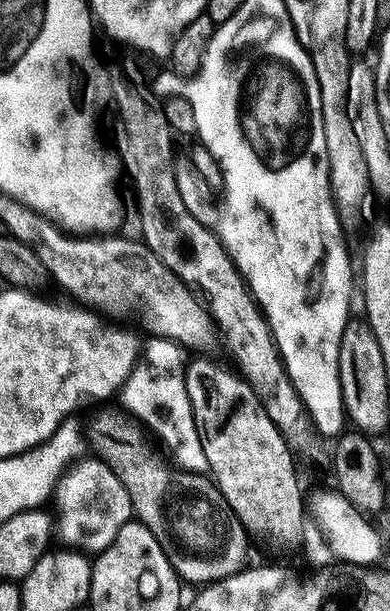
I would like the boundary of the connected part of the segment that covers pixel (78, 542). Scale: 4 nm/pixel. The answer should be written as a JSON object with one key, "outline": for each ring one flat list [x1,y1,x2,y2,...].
{"outline":[[85,457,68,468,66,474,59,479,59,483,55,486,54,503,59,509,59,515,57,511,57,531,60,536,63,534,63,539,67,542,64,544,84,549,89,553,104,551,113,541,113,537,117,537,121,525,128,523,133,515,133,508,125,485,121,485,117,473,113,473,113,469,109,469,109,465,98,457]]}

